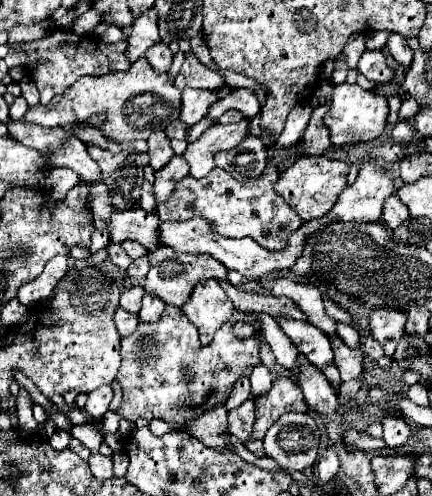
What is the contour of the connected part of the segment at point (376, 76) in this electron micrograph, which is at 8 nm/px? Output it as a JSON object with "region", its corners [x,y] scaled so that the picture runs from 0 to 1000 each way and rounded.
{"region":[[[868,99],[868,103],[845,103],[845,107],[836,111],[836,119],[831,119],[826,139],[831,139],[854,163],[877,167],[877,171],[882,171],[882,167],[905,167],[910,155],[914,155],[914,143],[896,135],[891,111],[887,111],[877,99]]]}

